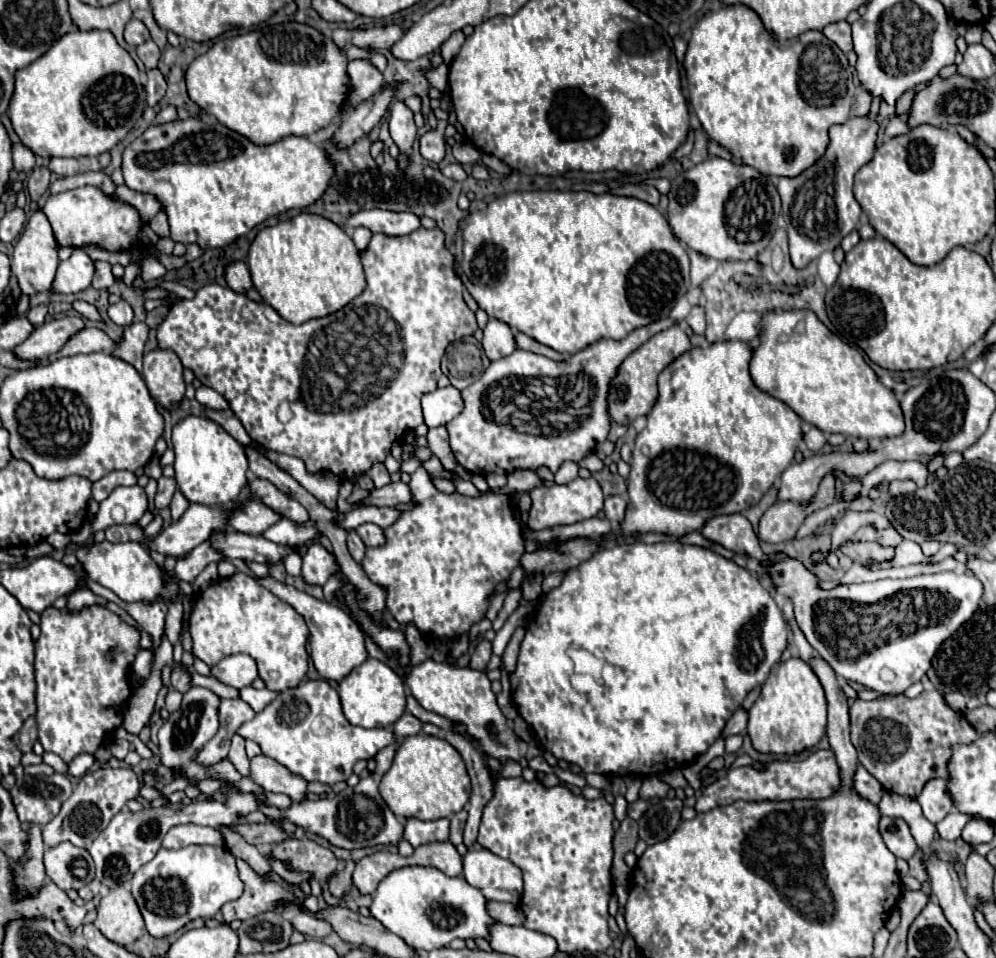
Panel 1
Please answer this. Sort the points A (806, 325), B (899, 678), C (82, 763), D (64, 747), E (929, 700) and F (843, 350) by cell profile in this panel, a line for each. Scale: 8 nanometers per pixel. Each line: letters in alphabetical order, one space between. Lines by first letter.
A F
B
C
D
E

